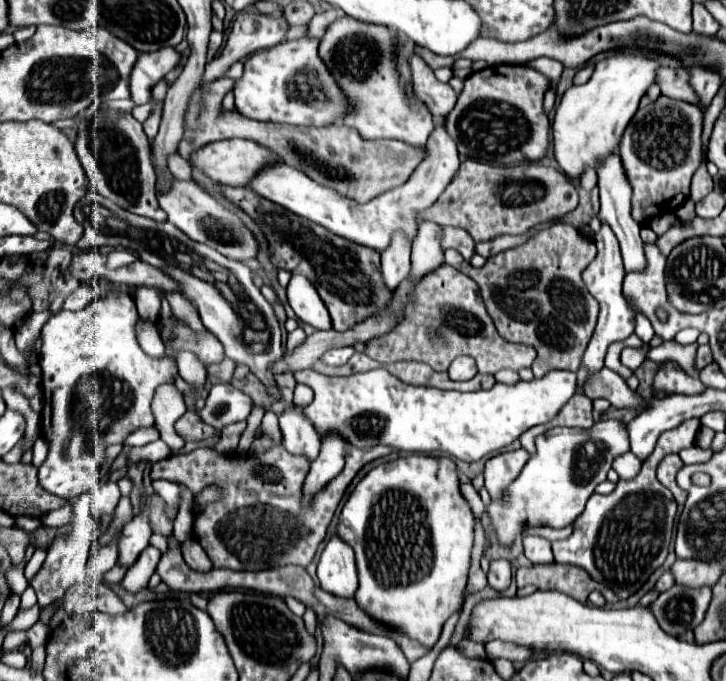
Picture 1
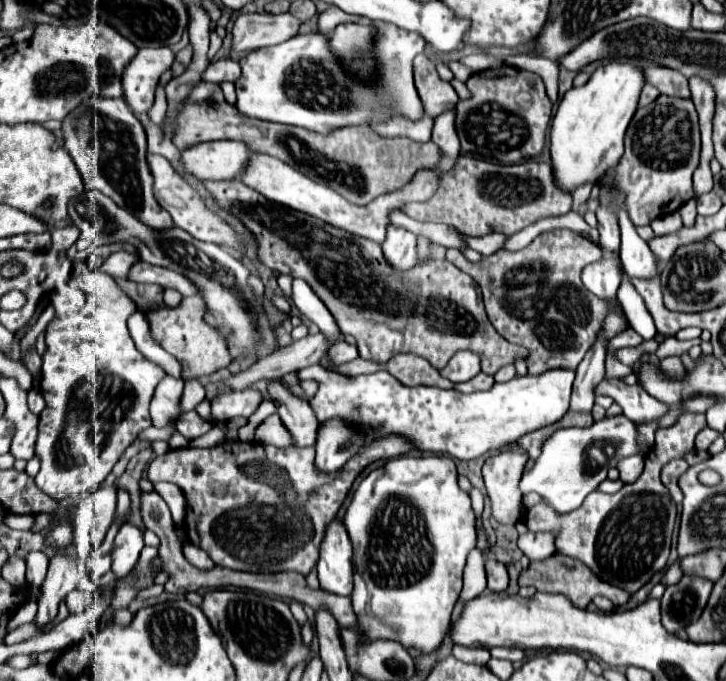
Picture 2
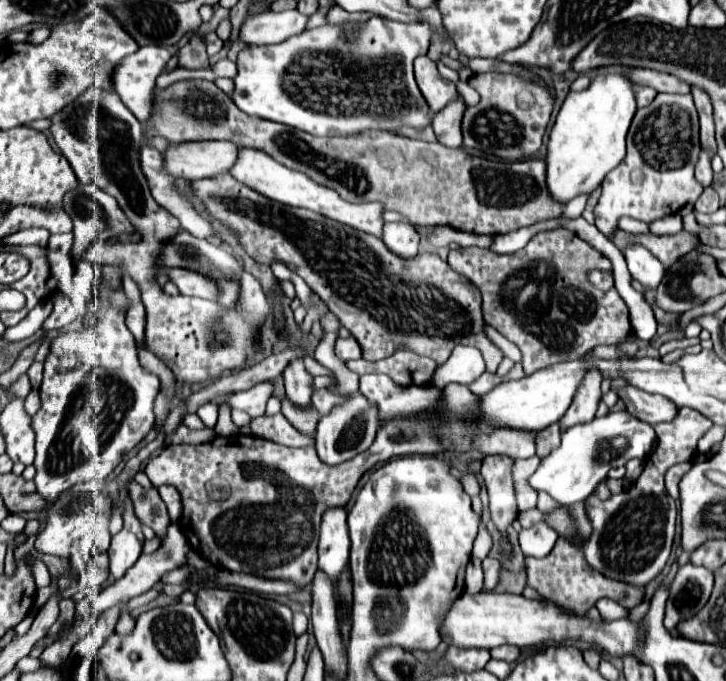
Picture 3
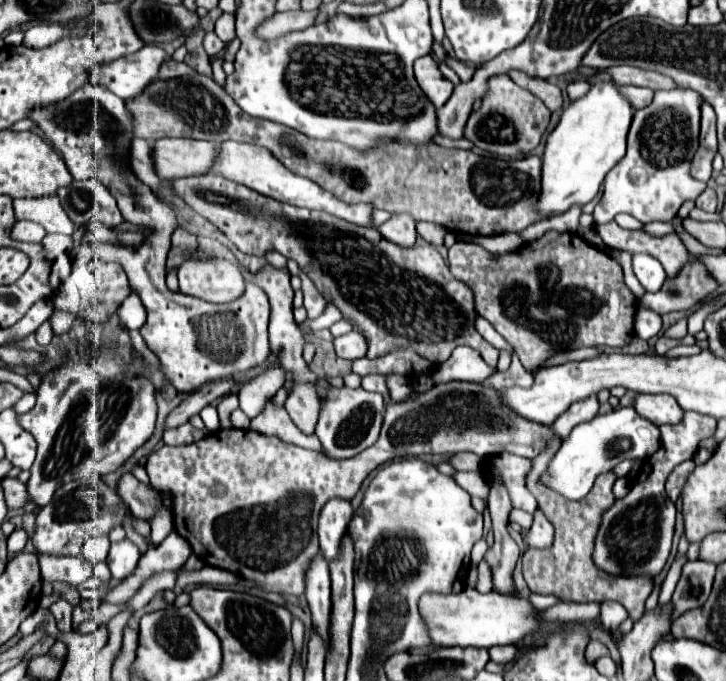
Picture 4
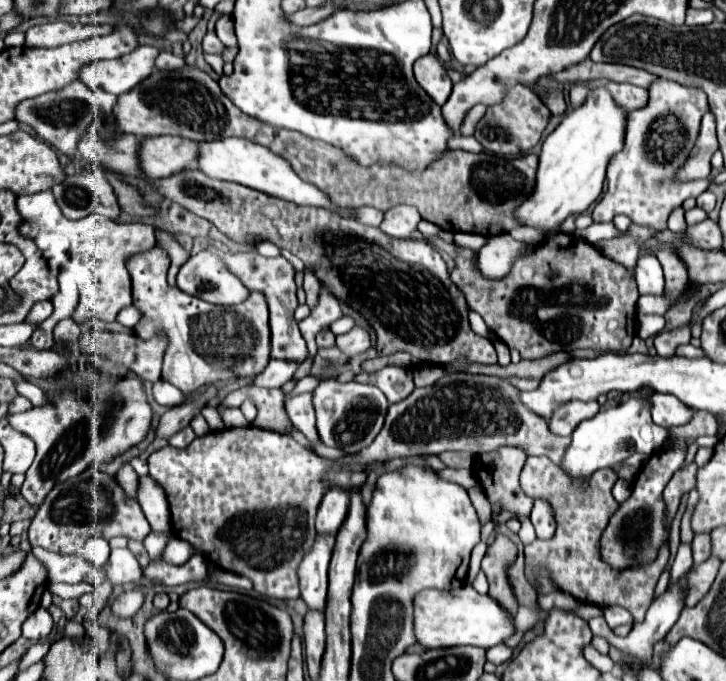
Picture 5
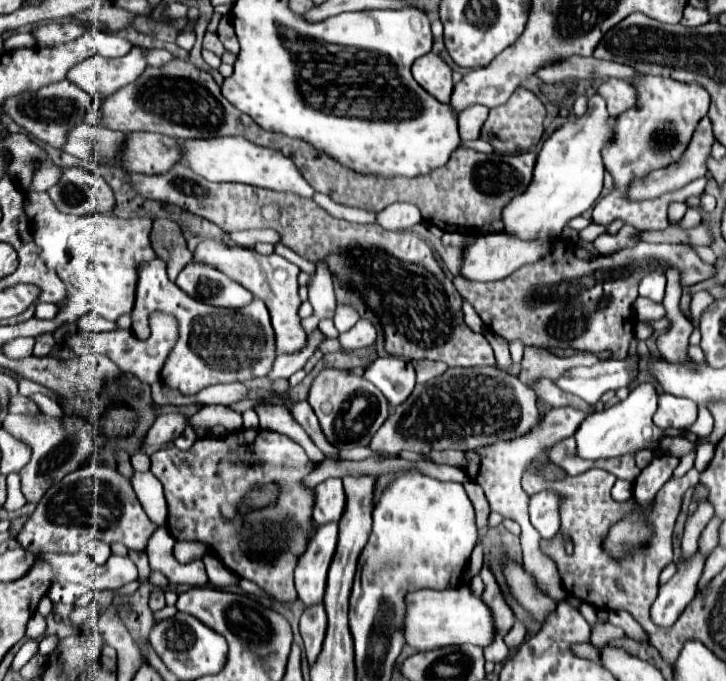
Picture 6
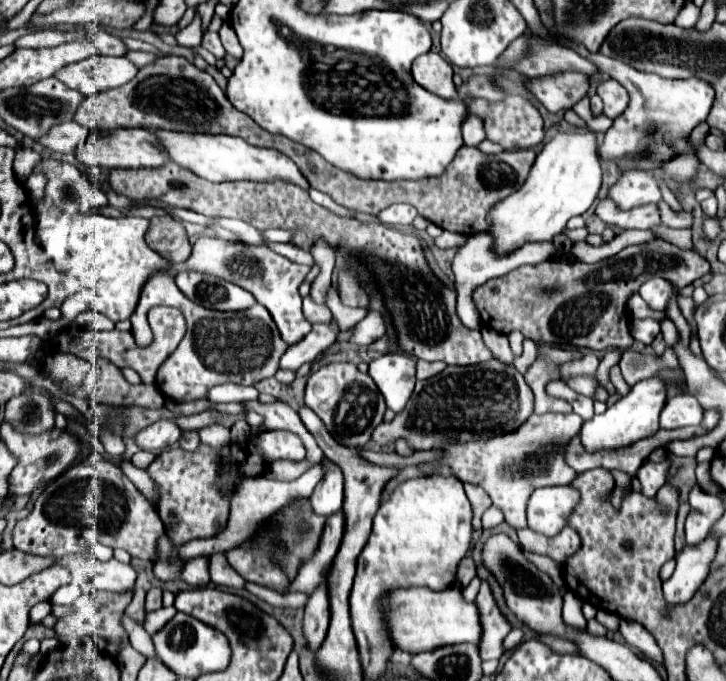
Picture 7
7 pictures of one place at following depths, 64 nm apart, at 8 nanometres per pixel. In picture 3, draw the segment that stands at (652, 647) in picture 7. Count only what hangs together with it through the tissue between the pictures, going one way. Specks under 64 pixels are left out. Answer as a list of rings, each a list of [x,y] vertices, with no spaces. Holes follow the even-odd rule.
[[[600,598],[600,600],[596,602],[596,608],[598,608],[598,612],[600,612],[600,616],[602,616],[604,620],[616,620],[616,618],[620,618],[620,616],[626,614],[624,608],[622,608],[618,602],[608,600],[608,598]]]

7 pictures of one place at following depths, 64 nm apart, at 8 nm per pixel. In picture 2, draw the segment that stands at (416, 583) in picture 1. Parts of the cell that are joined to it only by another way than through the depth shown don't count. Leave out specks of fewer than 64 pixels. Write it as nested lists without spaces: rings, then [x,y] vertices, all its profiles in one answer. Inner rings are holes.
[[[400,456],[394,460],[388,460],[382,468],[372,470],[356,488],[352,502],[344,514],[344,526],[346,532],[350,536],[350,542],[354,546],[354,592],[352,592],[352,606],[354,612],[358,616],[358,622],[362,628],[360,634],[364,634],[366,638],[390,638],[400,642],[404,648],[414,646],[420,652],[432,652],[446,636],[448,626],[450,626],[450,614],[452,608],[460,596],[462,590],[462,572],[466,566],[466,558],[468,552],[476,546],[476,530],[474,530],[474,510],[470,504],[470,496],[466,492],[460,490],[458,486],[458,472],[456,472],[456,464],[452,462],[452,458],[446,456]]]

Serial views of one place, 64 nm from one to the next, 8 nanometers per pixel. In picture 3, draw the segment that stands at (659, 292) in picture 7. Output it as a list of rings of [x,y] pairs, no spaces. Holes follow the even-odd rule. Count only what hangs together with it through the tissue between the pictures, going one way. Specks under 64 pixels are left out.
[[[630,244],[624,250],[624,258],[628,262],[628,270],[630,270],[632,278],[638,280],[642,286],[656,288],[660,284],[660,280],[664,276],[664,266],[660,264],[660,260],[656,256],[652,256],[652,252],[648,252],[648,248]]]

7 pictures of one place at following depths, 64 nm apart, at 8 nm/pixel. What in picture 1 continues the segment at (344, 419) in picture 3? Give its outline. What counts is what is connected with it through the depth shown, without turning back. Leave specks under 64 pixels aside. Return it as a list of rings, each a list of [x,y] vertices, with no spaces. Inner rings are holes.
[[[328,436],[322,440],[320,456],[312,462],[312,468],[302,486],[302,504],[310,506],[314,496],[344,468],[344,454],[350,446],[340,436]]]

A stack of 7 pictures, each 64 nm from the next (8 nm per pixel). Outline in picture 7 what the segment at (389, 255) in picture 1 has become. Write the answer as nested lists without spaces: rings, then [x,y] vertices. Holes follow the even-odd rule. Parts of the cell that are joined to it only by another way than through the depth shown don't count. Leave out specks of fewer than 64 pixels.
[[[392,204],[378,214],[378,220],[386,226],[410,226],[418,216],[416,208],[410,204]]]

